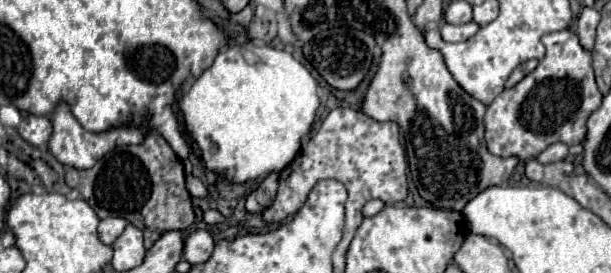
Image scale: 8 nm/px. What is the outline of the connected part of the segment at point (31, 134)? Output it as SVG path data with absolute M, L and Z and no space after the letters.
M29 114L21 120L17 130L19 130L23 140L27 140L33 146L39 146L39 144L47 142L49 136L51 136L51 120L47 116Z

